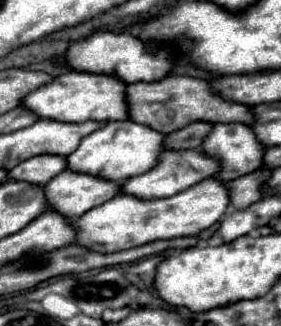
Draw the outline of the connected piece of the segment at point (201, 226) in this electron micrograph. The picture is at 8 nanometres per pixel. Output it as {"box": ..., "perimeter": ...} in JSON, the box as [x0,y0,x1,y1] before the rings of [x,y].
{"box":[74,178,230,252],"perimeter":[[[206,178],[184,192],[170,198],[144,200],[130,194],[118,194],[114,200],[92,208],[74,220],[78,230],[78,244],[98,248],[98,252],[118,252],[134,246],[142,246],[154,240],[170,240],[174,236],[194,236],[212,224],[220,222],[230,206],[228,182],[218,178]]]}

